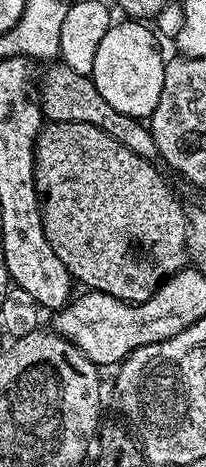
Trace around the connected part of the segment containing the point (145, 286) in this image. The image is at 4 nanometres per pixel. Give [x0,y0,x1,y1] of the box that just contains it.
[34,122,188,304]

